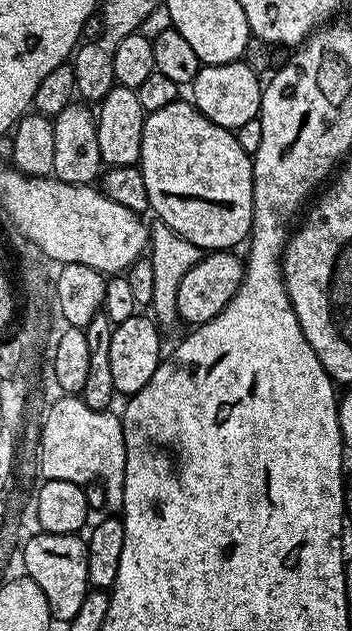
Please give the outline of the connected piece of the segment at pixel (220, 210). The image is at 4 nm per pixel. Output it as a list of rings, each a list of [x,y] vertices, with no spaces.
[[[177,100],[166,104],[166,108],[158,108],[158,112],[147,115],[142,128],[142,148],[140,149],[140,161],[138,169],[142,180],[146,184],[146,196],[151,213],[156,213],[155,217],[171,228],[175,234],[181,234],[190,244],[200,247],[204,252],[215,252],[217,250],[231,251],[236,245],[243,243],[249,237],[252,229],[252,158],[244,149],[242,144],[238,144],[235,133],[218,124],[211,122],[202,112],[197,110],[188,100]]]

